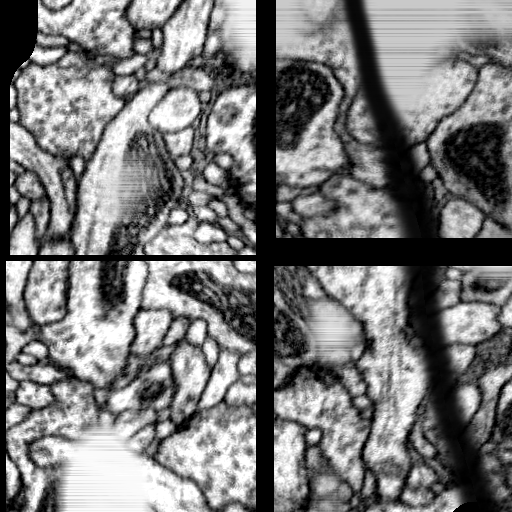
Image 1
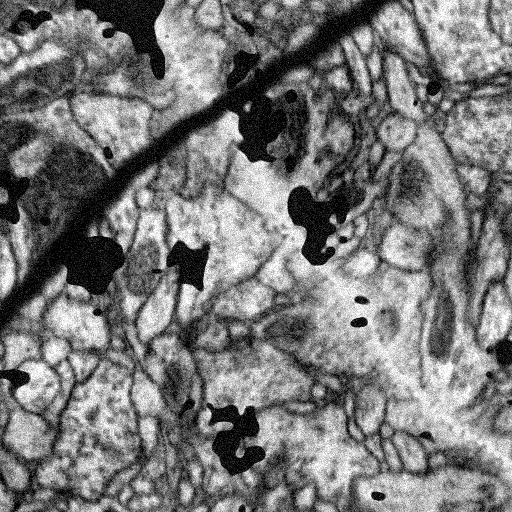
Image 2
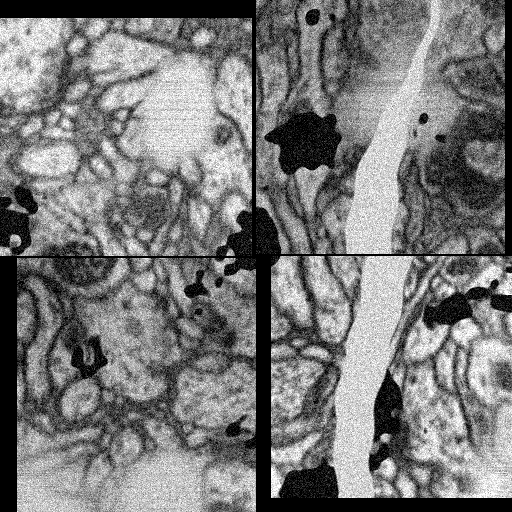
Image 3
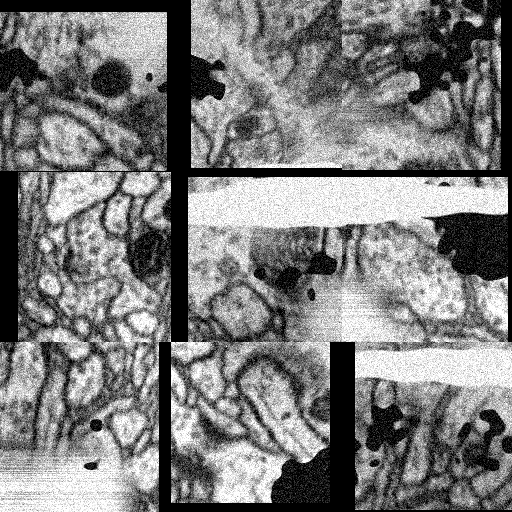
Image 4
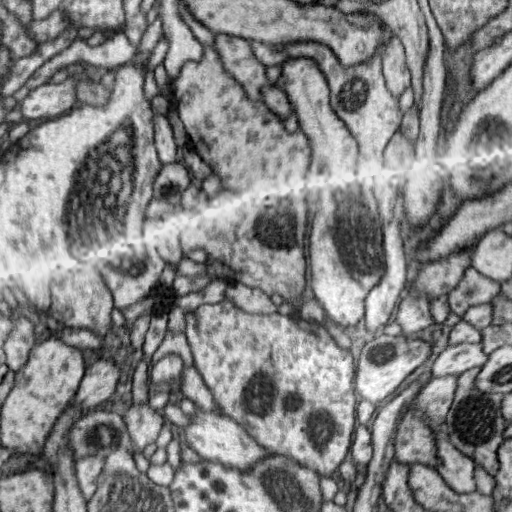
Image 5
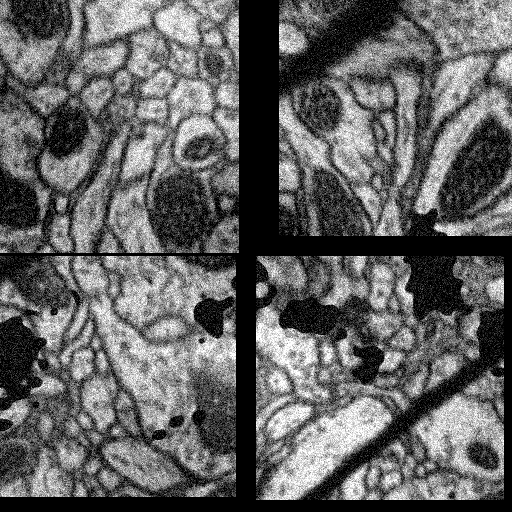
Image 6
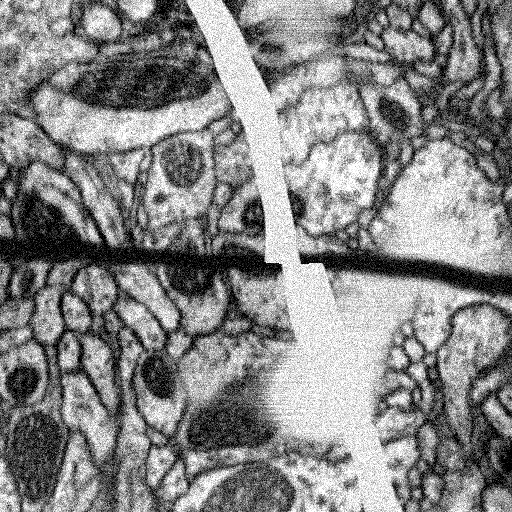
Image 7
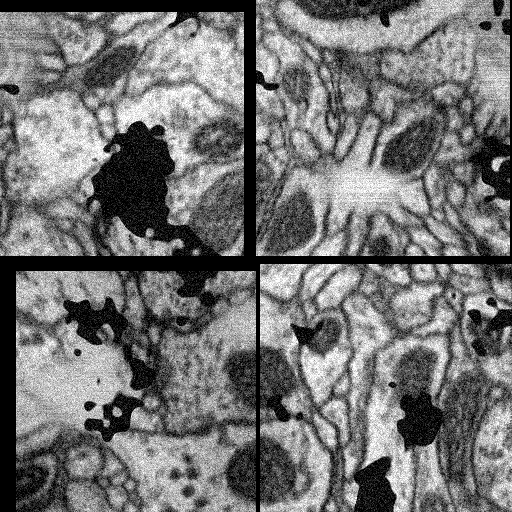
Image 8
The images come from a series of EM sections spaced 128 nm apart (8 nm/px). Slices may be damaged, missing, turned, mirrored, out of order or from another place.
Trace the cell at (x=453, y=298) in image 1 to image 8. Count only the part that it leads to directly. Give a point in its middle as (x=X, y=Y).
(x=445, y=317)

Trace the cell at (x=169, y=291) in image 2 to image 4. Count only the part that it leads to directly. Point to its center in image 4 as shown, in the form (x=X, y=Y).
(x=266, y=387)

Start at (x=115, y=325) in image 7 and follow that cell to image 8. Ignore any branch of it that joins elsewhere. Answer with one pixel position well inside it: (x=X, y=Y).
(x=370, y=280)

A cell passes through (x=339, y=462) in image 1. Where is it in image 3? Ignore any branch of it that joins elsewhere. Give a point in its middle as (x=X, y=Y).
(x=243, y=398)

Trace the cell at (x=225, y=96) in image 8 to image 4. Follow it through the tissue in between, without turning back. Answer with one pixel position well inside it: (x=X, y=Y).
(x=205, y=375)

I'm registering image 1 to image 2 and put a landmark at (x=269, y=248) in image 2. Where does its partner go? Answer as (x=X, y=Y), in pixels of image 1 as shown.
(x=298, y=221)

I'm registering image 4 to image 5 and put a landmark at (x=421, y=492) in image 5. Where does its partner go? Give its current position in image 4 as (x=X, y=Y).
(x=109, y=330)

